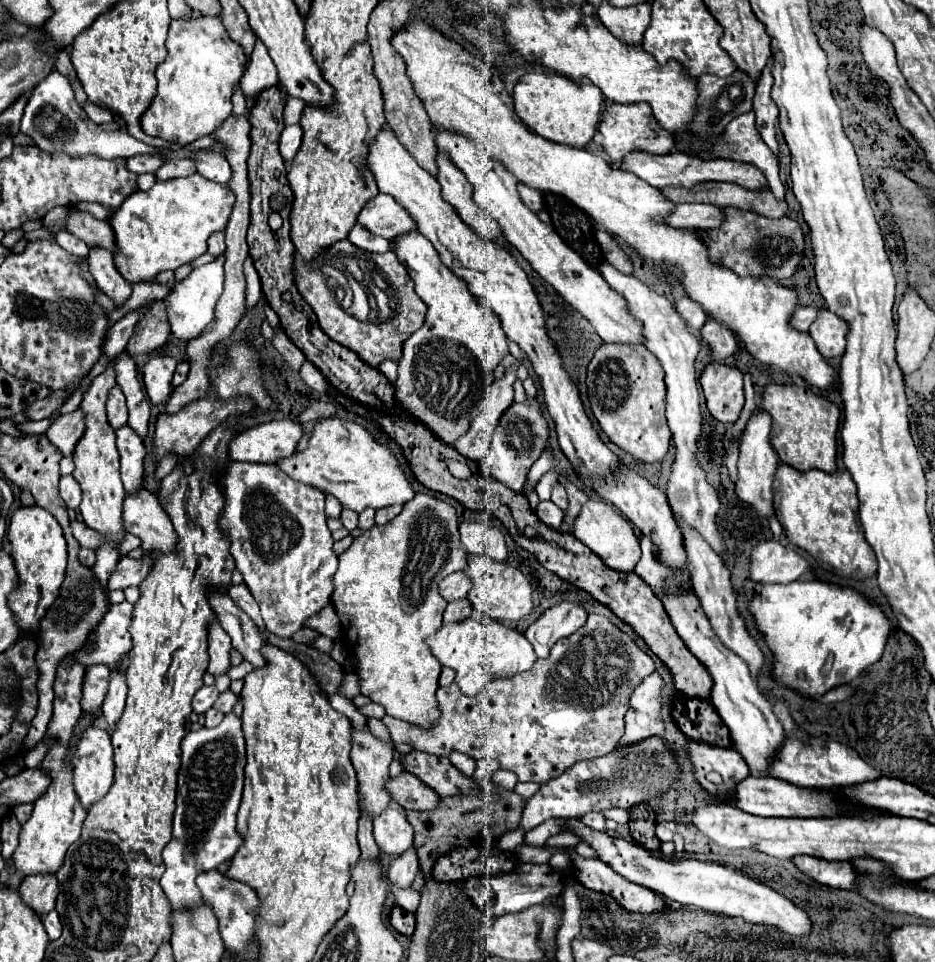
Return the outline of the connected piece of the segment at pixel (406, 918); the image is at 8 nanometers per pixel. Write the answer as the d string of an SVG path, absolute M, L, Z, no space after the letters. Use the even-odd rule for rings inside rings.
M393 906L391 914L389 914L389 924L403 936L411 936L411 932L415 930L415 914L403 910L401 906Z

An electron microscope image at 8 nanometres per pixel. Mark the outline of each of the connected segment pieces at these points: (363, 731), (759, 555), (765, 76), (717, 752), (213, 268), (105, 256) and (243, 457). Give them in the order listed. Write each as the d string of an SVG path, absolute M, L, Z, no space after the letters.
M351 728L351 762L357 772L359 788L363 794L363 808L377 816L387 808L389 796L383 792L383 784L387 782L389 764L395 756L393 744L389 740L381 740L365 728Z
M777 540L761 542L751 550L751 574L753 582L761 584L789 584L799 580L809 564L793 548L781 546Z
M773 58L769 60L763 68L761 80L757 84L755 90L755 118L757 118L757 130L763 138L763 142L773 150L773 154L777 154L777 140L775 140L775 122L779 120L779 110L777 104L771 98L771 86L773 86Z
M687 740L687 756L695 768L695 780L707 792L729 792L749 774L749 768L733 748L711 746L697 740Z
M219 256L215 262L205 264L201 268L195 268L191 276L187 276L183 282L175 286L175 290L165 298L167 300L167 314L169 314L169 324L171 324L171 334L173 338L181 342L189 342L197 338L205 326L213 320L213 308L217 298L223 292L223 256Z
M93 246L93 248L89 248L87 260L89 260L89 272L95 278L97 286L107 296L111 296L111 300L115 300L117 306L121 306L131 296L131 284L127 284L127 280L123 280L123 276L119 276L119 272L113 264L111 250Z
M279 418L243 430L229 442L231 460L241 462L275 462L295 452L303 430L297 422Z

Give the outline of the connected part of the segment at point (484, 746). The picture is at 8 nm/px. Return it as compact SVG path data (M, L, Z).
M589 614L587 616L587 622L577 630L573 632L571 636L559 640L553 648L551 648L551 654L547 658L539 658L533 668L529 668L527 672L521 672L519 676L511 676L511 678L499 678L499 680L493 680L483 692L479 692L475 698L469 698L469 696L463 696L459 692L459 688L455 688L455 684L451 686L445 686L445 688L439 688L437 690L437 704L439 704L439 710L441 710L441 718L439 718L439 724L435 724L435 728L431 730L423 730L423 728L405 728L405 724L401 720L395 720L391 716L385 716L383 718L383 724L387 726L389 734L391 734L391 740L393 742L405 742L409 744L411 748L415 750L421 750L421 752L427 752L427 754L435 754L435 756L447 756L449 752L457 750L457 752L463 752L475 760L481 760L481 758L495 758L501 762L501 768L505 770L511 770L519 776L521 782L537 782L537 784L545 784L553 778L557 778L559 774L563 774L567 768L571 768L573 764L581 762L581 760L593 760L593 758L599 758L599 756L605 756L609 752L613 752L615 748L615 740L619 740L619 736L623 736L623 716L625 712L629 710L629 698L631 698L631 692L643 682L645 676L649 676L651 672L655 670L655 664L651 660L651 656L647 656L625 632L621 632L619 628L615 628L605 616L599 616L599 614Z

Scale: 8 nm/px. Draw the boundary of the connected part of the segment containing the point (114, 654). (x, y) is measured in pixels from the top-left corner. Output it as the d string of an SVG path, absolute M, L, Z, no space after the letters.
M127 600L121 604L113 604L107 610L105 618L95 628L97 632L95 650L91 654L79 652L75 658L85 666L91 666L91 664L113 666L133 648L131 634L127 630L131 624L131 616L133 616L133 604L129 604Z

